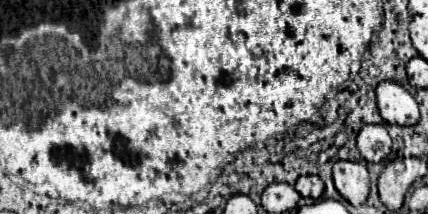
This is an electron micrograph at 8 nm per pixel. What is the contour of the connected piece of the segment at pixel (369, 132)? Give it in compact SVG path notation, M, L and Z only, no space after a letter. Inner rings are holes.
M368 124L358 134L358 150L366 162L382 162L392 150L392 138L382 124Z

